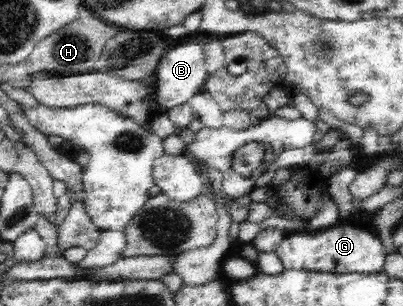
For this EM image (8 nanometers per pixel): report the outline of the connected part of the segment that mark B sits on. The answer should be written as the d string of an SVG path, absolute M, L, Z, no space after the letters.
M189 35L177 40L179 43L171 47L161 59L157 72L158 82L155 83L155 104L156 112L169 112L175 107L190 104L191 99L200 92L204 92L206 79L209 77L207 63L209 58L205 57L204 44L198 41L198 35Z

